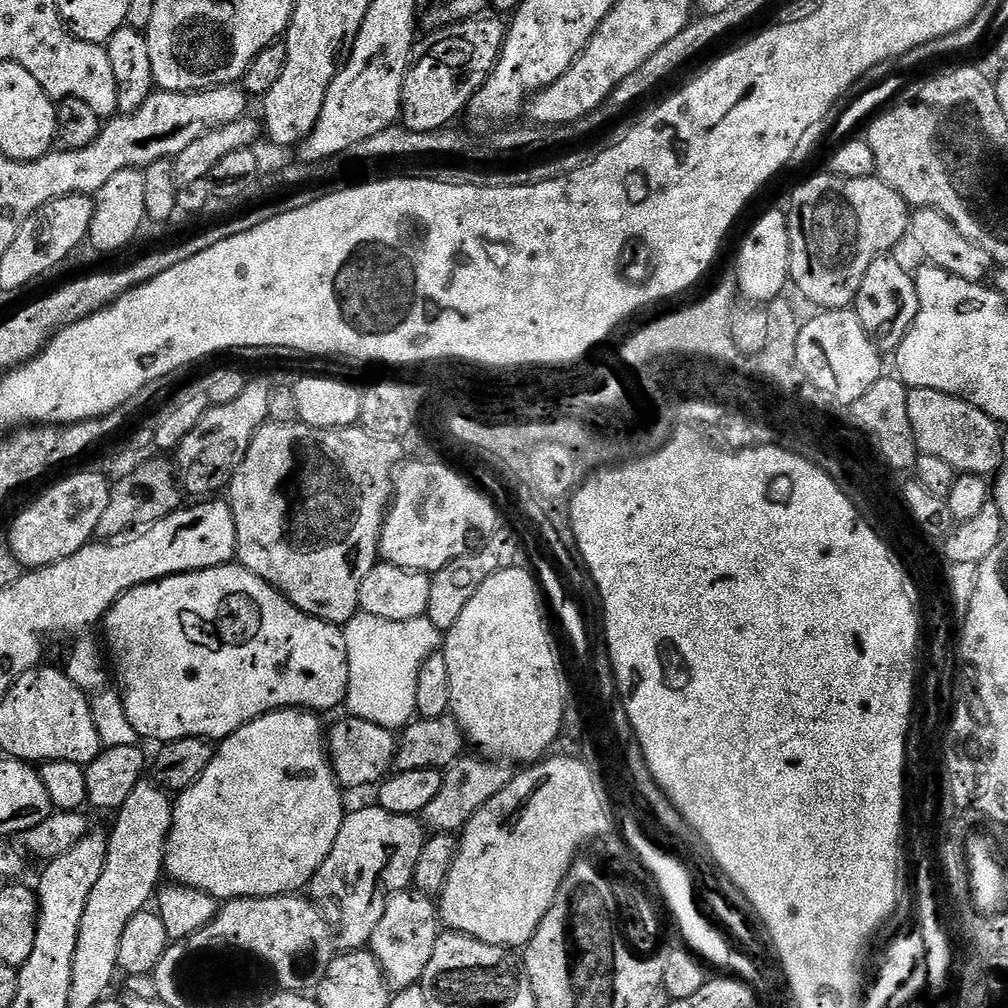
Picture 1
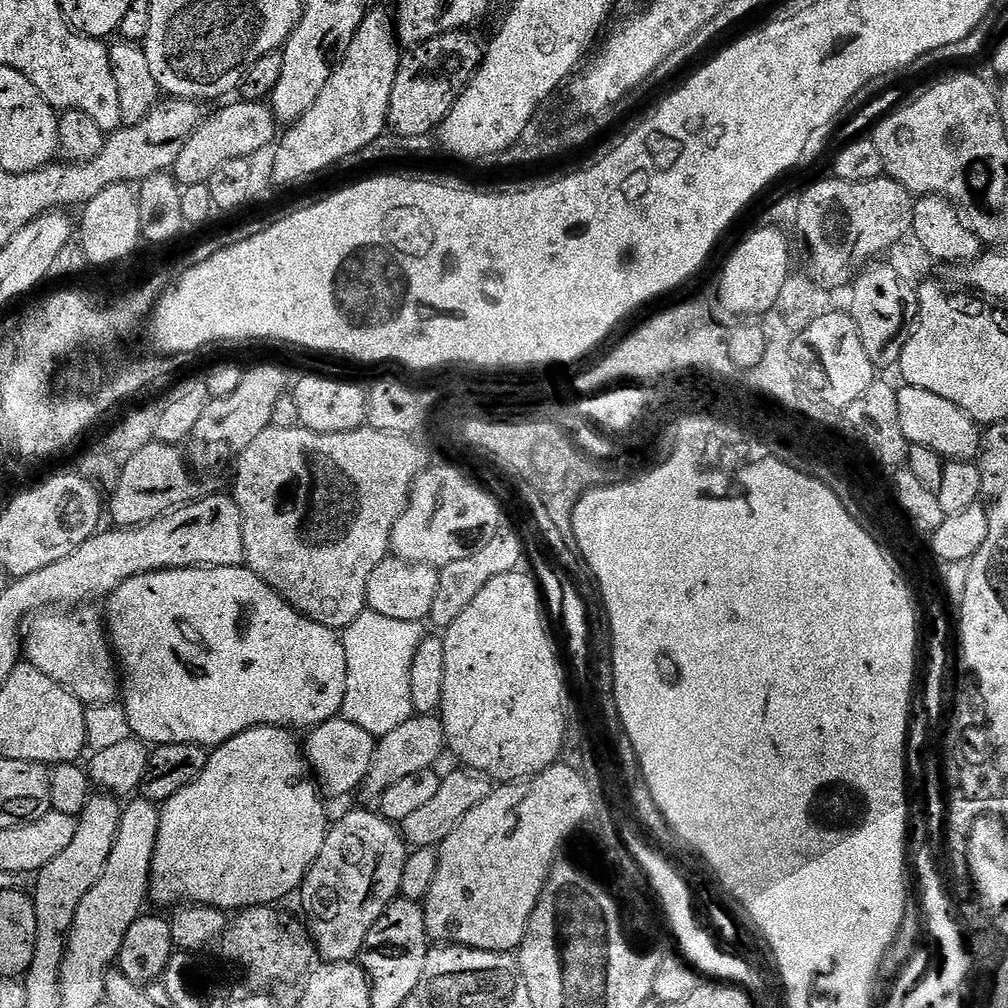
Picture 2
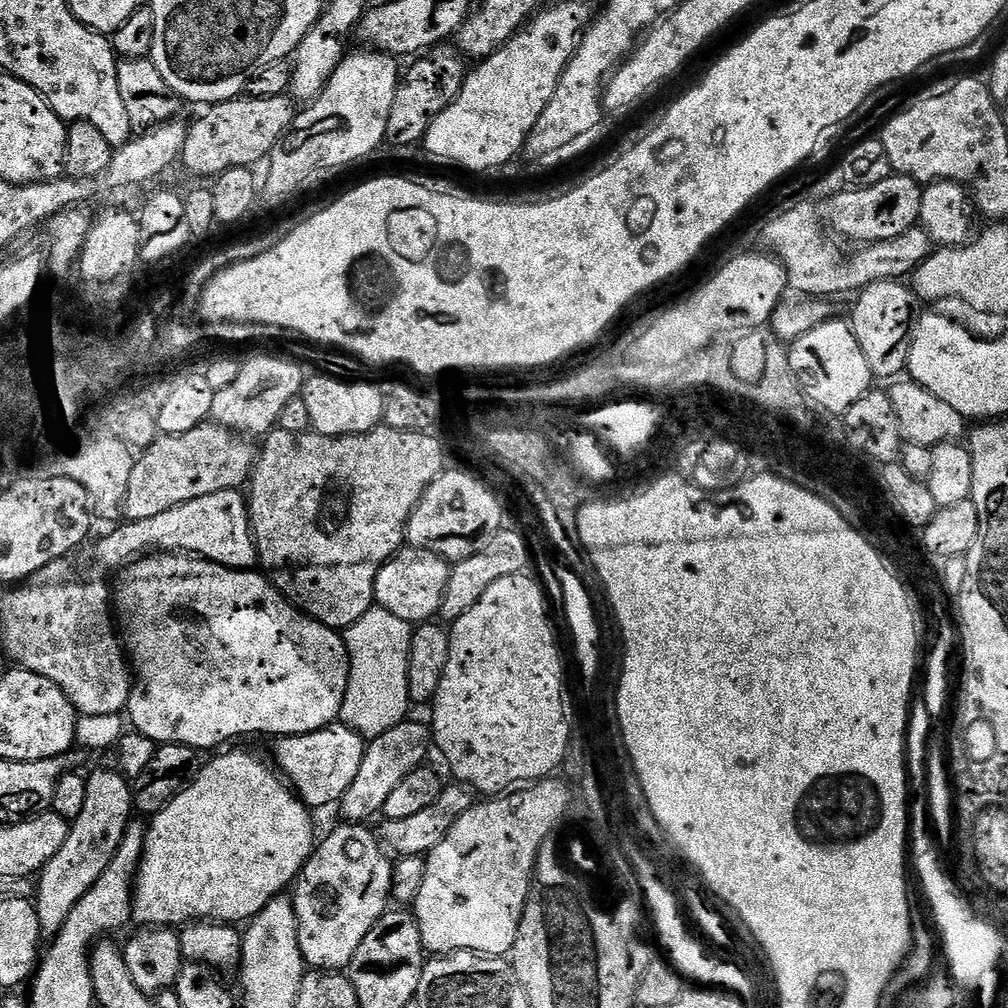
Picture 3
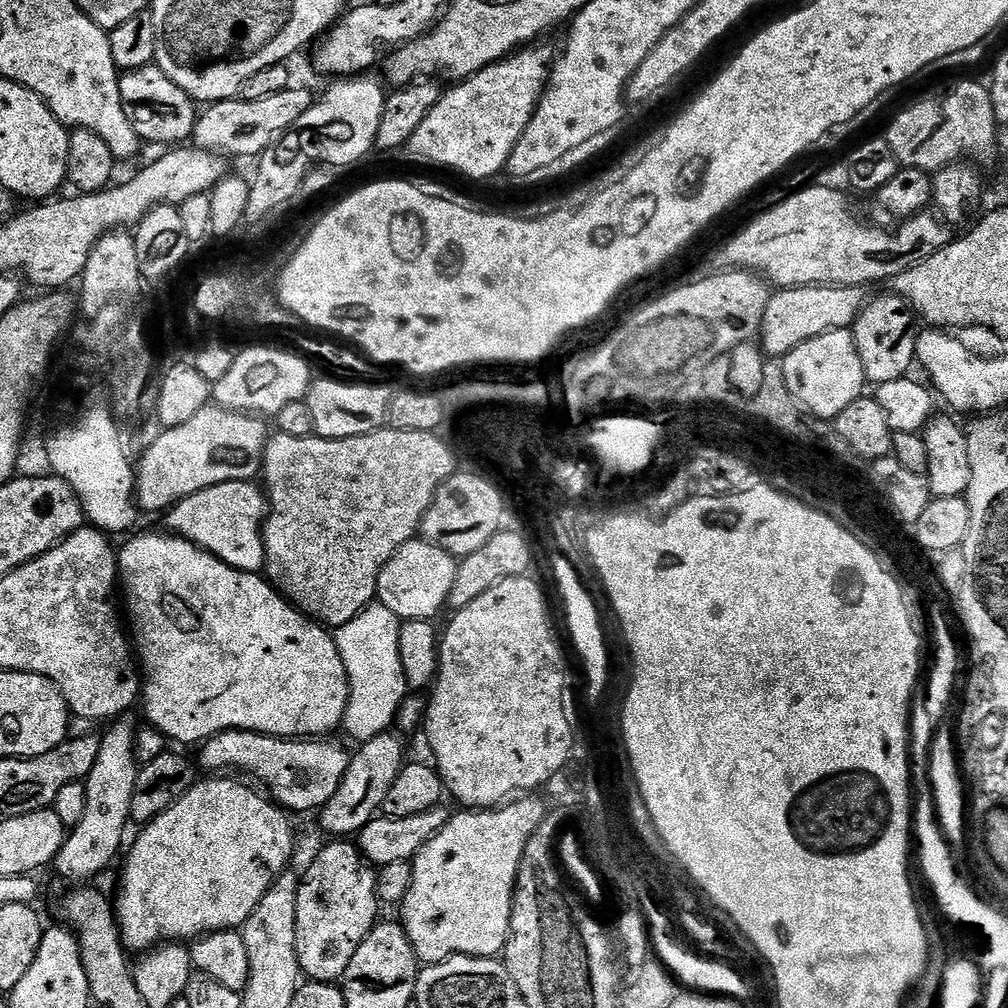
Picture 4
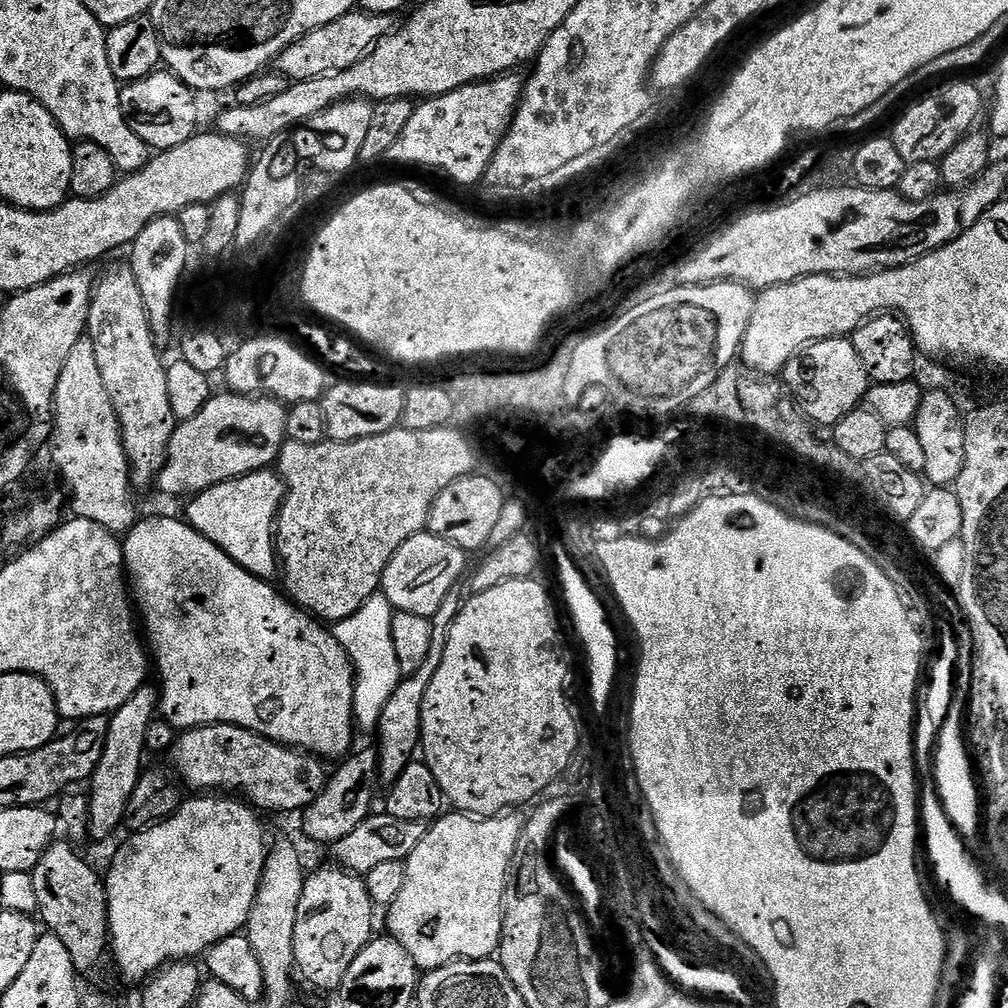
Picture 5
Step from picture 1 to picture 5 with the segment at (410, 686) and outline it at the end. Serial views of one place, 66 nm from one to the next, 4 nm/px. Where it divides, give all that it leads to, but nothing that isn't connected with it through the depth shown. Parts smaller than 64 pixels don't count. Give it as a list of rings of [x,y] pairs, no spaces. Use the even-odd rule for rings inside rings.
[[[377,594],[369,598],[354,614],[350,614],[350,618],[335,621],[334,624],[335,638],[346,650],[356,674],[352,719],[359,731],[361,728],[370,734],[377,731],[382,712],[402,679],[398,654],[394,654],[393,611],[392,603],[384,595]]]

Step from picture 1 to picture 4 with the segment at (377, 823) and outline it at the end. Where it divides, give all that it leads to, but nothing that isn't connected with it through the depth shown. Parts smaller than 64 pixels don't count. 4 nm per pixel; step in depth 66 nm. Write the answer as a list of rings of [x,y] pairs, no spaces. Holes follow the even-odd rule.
[[[340,838],[335,842],[328,842],[324,849],[317,854],[312,860],[312,865],[300,876],[300,889],[298,890],[298,922],[296,923],[296,949],[298,950],[298,962],[300,963],[301,973],[308,980],[317,980],[323,984],[331,984],[339,981],[346,974],[346,966],[350,966],[350,958],[354,958],[354,954],[358,954],[358,946],[362,946],[362,942],[370,934],[370,930],[378,923],[376,916],[382,911],[382,905],[378,894],[376,893],[376,874],[377,869],[369,864],[363,856],[360,855],[359,847],[355,843],[349,842],[347,839]]]

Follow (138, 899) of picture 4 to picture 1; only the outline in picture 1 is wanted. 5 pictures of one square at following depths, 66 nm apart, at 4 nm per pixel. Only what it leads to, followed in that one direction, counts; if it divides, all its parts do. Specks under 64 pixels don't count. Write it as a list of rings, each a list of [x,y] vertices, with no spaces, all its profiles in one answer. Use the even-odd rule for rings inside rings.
[[[279,708],[277,712],[268,712],[251,720],[234,734],[215,745],[210,766],[186,791],[175,797],[172,810],[172,825],[166,842],[164,871],[169,881],[184,884],[187,888],[202,890],[207,896],[213,896],[218,902],[241,900],[242,898],[266,898],[267,896],[287,896],[307,889],[312,883],[314,874],[326,862],[330,850],[334,850],[334,838],[346,815],[342,789],[336,782],[336,773],[332,771],[332,762],[326,749],[326,728],[320,725],[321,717],[315,712],[303,708]]]

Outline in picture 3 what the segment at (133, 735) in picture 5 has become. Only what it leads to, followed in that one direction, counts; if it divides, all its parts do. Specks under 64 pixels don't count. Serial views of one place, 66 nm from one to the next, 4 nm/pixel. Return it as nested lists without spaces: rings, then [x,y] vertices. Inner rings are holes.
[[[100,768],[93,776],[87,777],[86,802],[82,806],[82,814],[71,821],[66,842],[62,842],[62,850],[58,850],[58,854],[50,858],[44,871],[39,873],[34,888],[34,903],[40,919],[41,937],[51,938],[58,934],[58,930],[62,930],[62,922],[70,918],[70,910],[78,906],[78,902],[92,889],[94,882],[102,878],[102,870],[106,870],[106,866],[110,866],[110,862],[116,857],[128,825],[133,823],[133,785],[123,771],[115,771]]]

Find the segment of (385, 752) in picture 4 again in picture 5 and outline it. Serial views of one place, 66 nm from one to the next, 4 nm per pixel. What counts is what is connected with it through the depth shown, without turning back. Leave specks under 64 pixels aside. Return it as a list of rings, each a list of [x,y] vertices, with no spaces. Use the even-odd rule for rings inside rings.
[[[368,748],[353,751],[343,761],[337,772],[331,773],[328,787],[324,793],[308,808],[303,809],[304,832],[312,840],[320,844],[335,846],[350,830],[355,830],[373,811],[372,799],[376,796],[376,784],[381,779],[378,756]]]

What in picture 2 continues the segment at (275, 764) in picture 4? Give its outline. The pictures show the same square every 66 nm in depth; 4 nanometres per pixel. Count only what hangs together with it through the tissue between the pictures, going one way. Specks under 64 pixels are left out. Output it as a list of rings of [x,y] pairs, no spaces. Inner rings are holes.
[[[343,718],[322,722],[307,736],[308,741],[305,739],[302,744],[303,754],[311,775],[318,781],[318,787],[325,797],[348,796],[363,785],[370,764],[374,762],[377,737]]]

